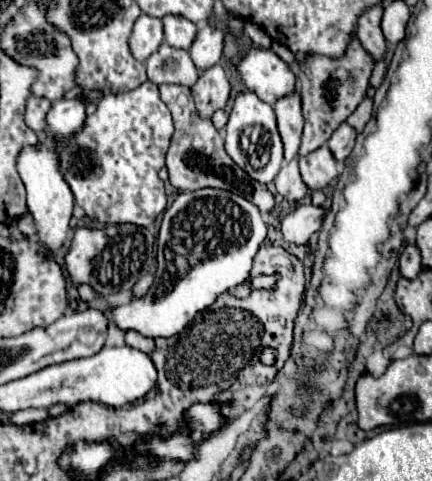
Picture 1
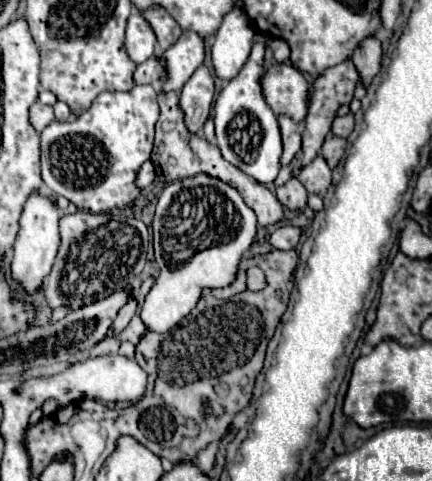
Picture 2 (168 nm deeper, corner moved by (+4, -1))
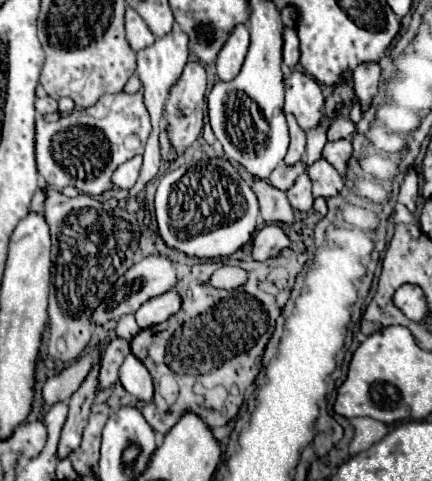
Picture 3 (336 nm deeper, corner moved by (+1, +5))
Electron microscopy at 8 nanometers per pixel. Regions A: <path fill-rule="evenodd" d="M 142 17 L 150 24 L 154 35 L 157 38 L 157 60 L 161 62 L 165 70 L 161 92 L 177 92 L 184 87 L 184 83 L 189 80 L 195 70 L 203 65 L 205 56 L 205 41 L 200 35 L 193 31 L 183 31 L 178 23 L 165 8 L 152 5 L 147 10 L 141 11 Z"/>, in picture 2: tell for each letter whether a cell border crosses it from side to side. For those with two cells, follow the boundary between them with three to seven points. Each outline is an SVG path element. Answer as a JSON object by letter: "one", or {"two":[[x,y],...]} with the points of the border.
{"A":{"two":[[182,30],[181,34],[169,46],[160,51]]}}

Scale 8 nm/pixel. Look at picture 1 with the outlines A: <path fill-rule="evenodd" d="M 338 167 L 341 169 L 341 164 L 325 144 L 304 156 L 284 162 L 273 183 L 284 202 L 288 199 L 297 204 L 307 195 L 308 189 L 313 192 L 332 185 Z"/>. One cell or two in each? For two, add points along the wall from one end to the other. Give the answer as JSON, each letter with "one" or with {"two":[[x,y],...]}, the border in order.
{"A":{"two":[[299,158],[298,172],[303,182],[309,188]]}}

